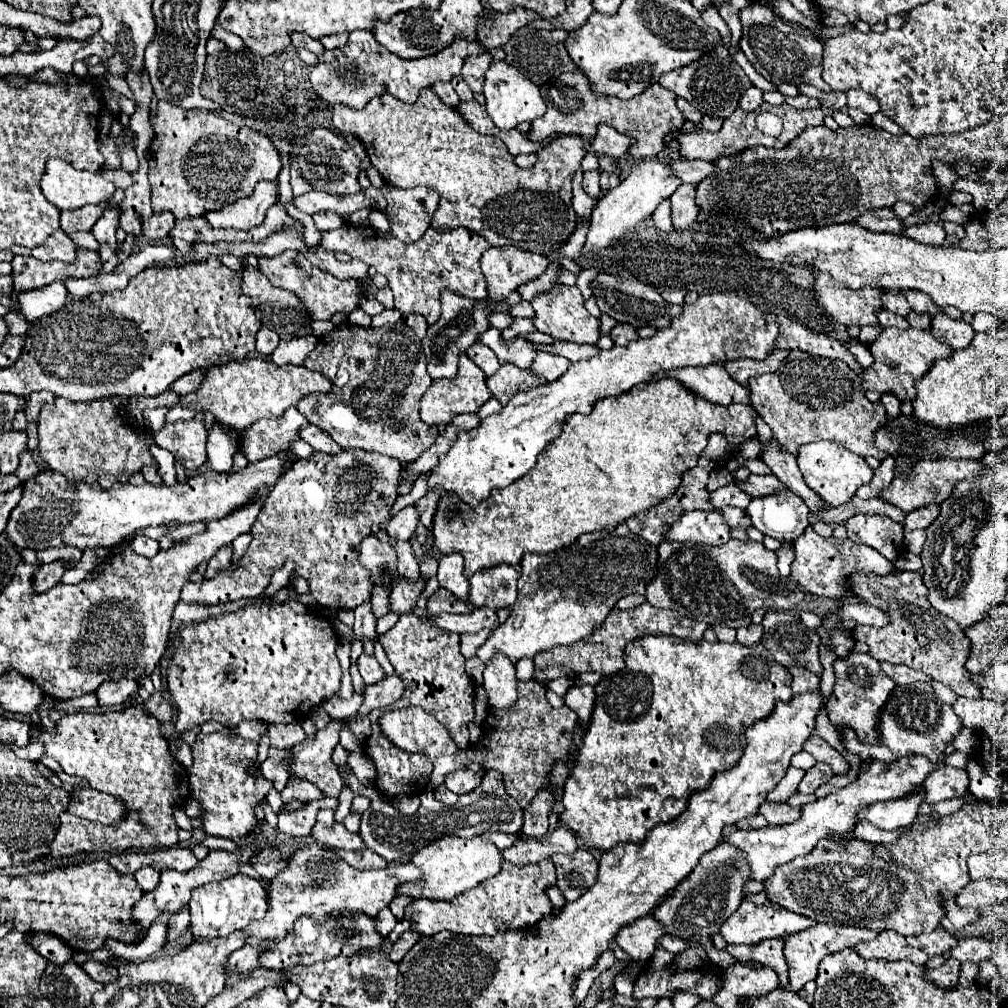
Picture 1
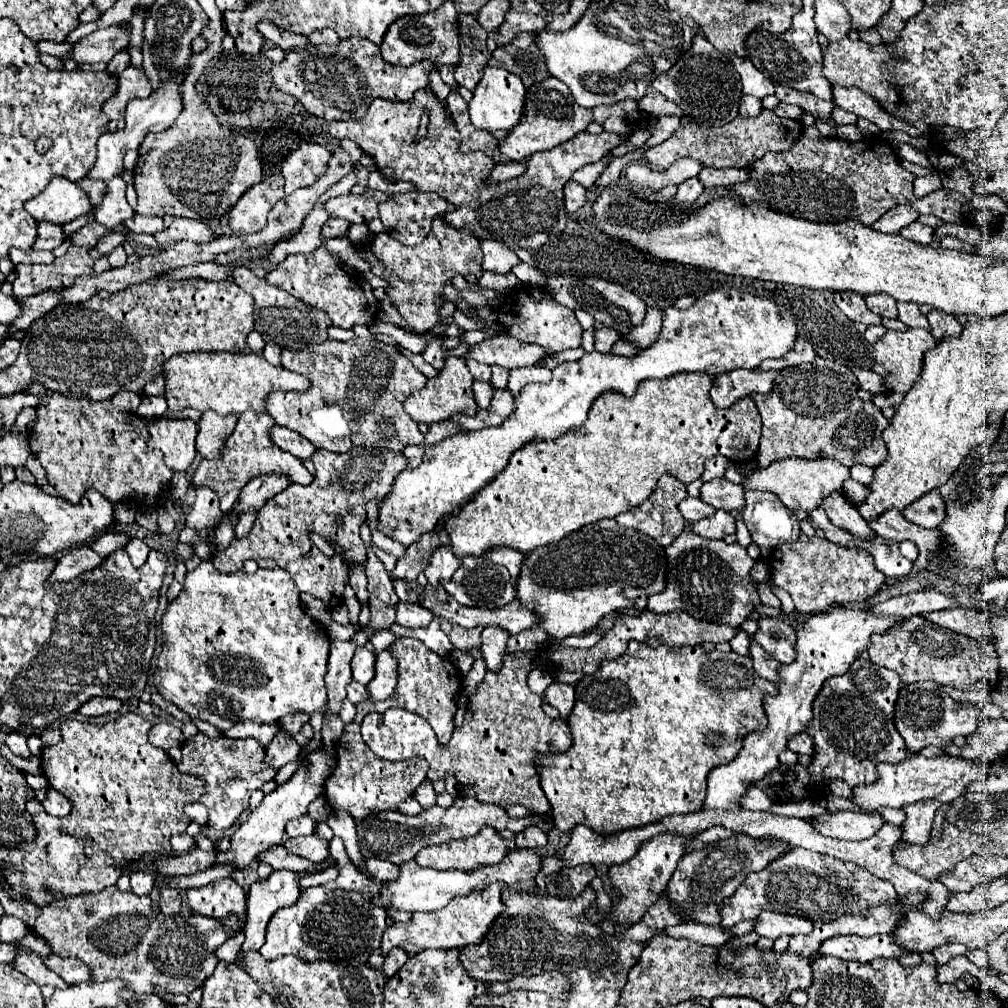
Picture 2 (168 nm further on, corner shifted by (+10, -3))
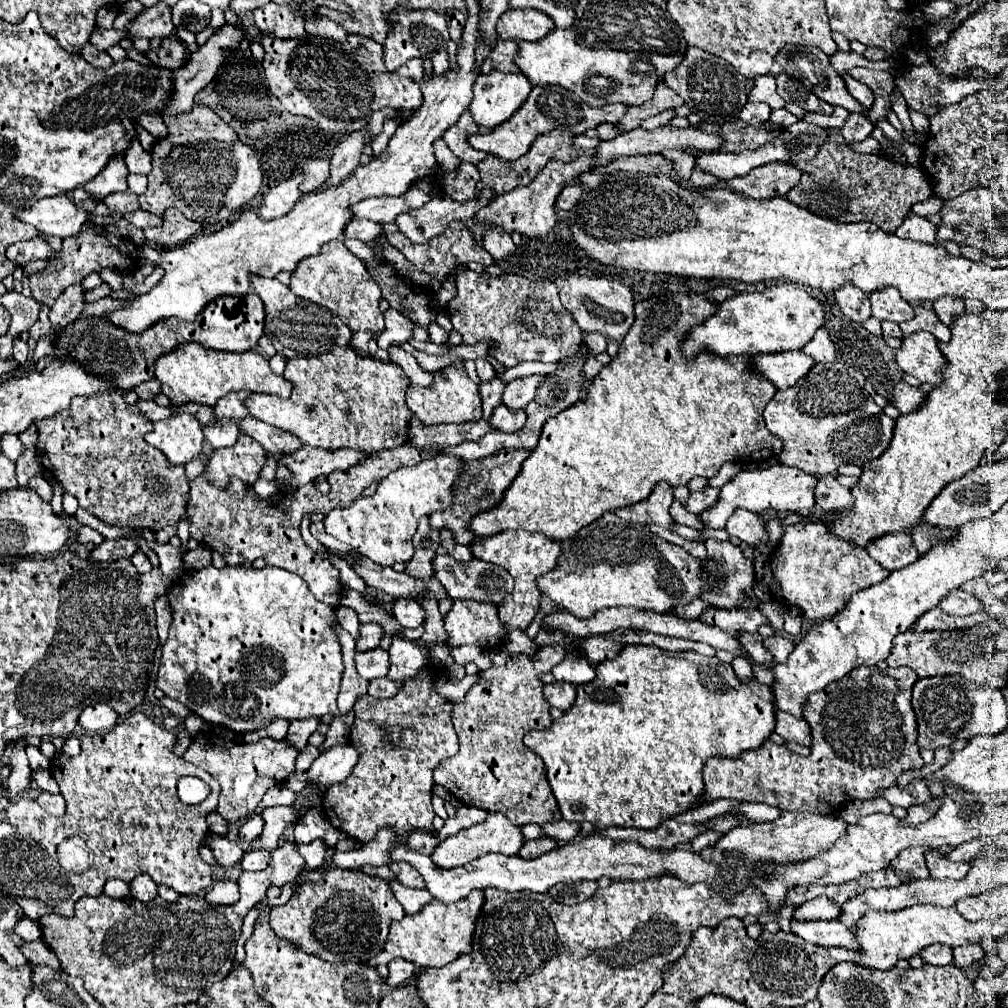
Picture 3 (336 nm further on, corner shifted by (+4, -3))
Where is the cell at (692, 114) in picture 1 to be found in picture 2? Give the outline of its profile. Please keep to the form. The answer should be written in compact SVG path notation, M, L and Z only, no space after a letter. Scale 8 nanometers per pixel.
M652 86L648 88L646 96L638 104L640 104L640 108L644 108L652 116L678 116L678 118L682 118L680 108L672 100L660 96L660 92L656 92Z

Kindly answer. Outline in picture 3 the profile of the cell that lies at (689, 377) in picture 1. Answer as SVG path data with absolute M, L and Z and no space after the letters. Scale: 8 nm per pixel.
M786 350L754 358L754 370L764 374L778 390L794 386L812 366L814 360L800 350Z

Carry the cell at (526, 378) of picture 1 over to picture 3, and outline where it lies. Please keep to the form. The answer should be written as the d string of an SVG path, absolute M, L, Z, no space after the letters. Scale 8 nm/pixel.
M500 404L498 408L494 408L490 424L502 432L514 432L520 430L526 422L526 414L524 410L508 410L504 404Z

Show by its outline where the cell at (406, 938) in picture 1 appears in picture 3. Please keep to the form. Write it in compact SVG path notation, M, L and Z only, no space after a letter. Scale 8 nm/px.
M398 958L398 960L392 960L392 962L388 964L388 970L390 970L390 974L388 974L388 978L386 978L386 984L388 984L390 988L398 988L398 986L402 986L406 980L410 980L410 978L414 976L416 966L410 964L408 960Z

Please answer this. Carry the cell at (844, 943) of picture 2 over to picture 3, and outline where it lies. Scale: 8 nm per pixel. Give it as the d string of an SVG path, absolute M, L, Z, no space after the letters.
M792 920L790 928L800 938L818 946L844 946L856 948L854 936L840 920Z

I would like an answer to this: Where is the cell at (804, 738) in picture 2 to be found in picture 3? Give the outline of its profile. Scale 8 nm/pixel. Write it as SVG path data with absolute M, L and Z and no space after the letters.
M776 708L776 732L790 742L798 742L802 746L810 744L810 726L804 718L796 718L788 712L782 712Z

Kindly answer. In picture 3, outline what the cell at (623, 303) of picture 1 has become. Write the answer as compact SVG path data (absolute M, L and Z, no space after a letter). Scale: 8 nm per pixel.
M568 276L554 280L560 290L560 300L574 316L582 332L598 332L612 340L622 340L634 322L634 298L632 292L618 280L598 276Z

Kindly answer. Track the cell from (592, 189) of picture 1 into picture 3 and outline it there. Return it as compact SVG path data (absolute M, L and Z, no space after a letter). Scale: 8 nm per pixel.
M568 184L568 186L564 186L562 192L558 194L558 198L556 198L556 208L558 208L558 210L572 210L572 208L578 204L580 196L582 196L582 186L580 186L580 184Z

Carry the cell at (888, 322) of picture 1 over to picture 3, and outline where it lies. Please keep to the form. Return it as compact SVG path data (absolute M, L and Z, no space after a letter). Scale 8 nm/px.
M850 284L834 290L834 298L840 306L840 310L854 322L864 322L870 318L870 300L868 296Z

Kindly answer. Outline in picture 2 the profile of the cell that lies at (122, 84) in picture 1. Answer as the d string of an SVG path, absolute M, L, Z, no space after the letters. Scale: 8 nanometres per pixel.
M168 80L168 84L160 86L148 98L130 100L128 106L126 106L126 126L124 126L124 130L100 134L100 138L98 138L98 160L96 160L96 166L92 168L92 172L88 172L88 178L110 180L114 174L120 174L124 170L122 168L124 154L130 148L138 148L146 134L160 132L160 130L168 128L176 120L176 116L180 114L180 108L182 108L182 96L180 96L180 92L176 92L176 84L172 84L172 80Z

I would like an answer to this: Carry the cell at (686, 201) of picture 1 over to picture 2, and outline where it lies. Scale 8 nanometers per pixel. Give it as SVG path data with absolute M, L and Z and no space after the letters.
M690 178L678 186L678 192L674 198L678 204L692 204L702 194L702 190L704 190L704 186L696 178Z

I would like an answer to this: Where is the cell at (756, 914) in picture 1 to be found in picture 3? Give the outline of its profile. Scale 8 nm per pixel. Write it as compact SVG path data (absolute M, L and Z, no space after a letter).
M822 894L822 896L798 906L798 910L794 912L794 918L796 920L836 920L840 916L840 912L842 912L840 904L836 904L834 900L830 900L828 896Z

